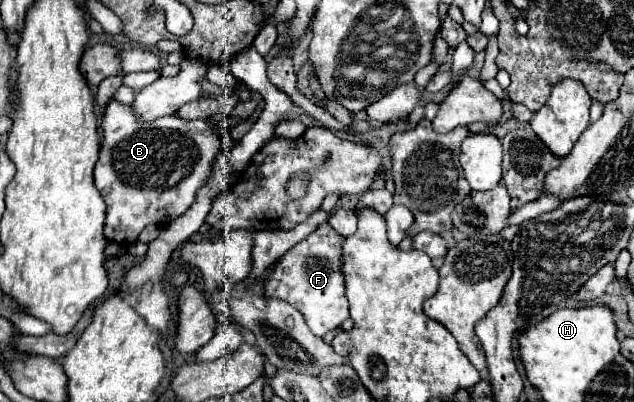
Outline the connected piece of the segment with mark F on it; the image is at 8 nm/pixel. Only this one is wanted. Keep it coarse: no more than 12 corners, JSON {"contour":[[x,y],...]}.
{"contour":[[322,222],[264,280],[324,338],[348,318],[342,242]]}

